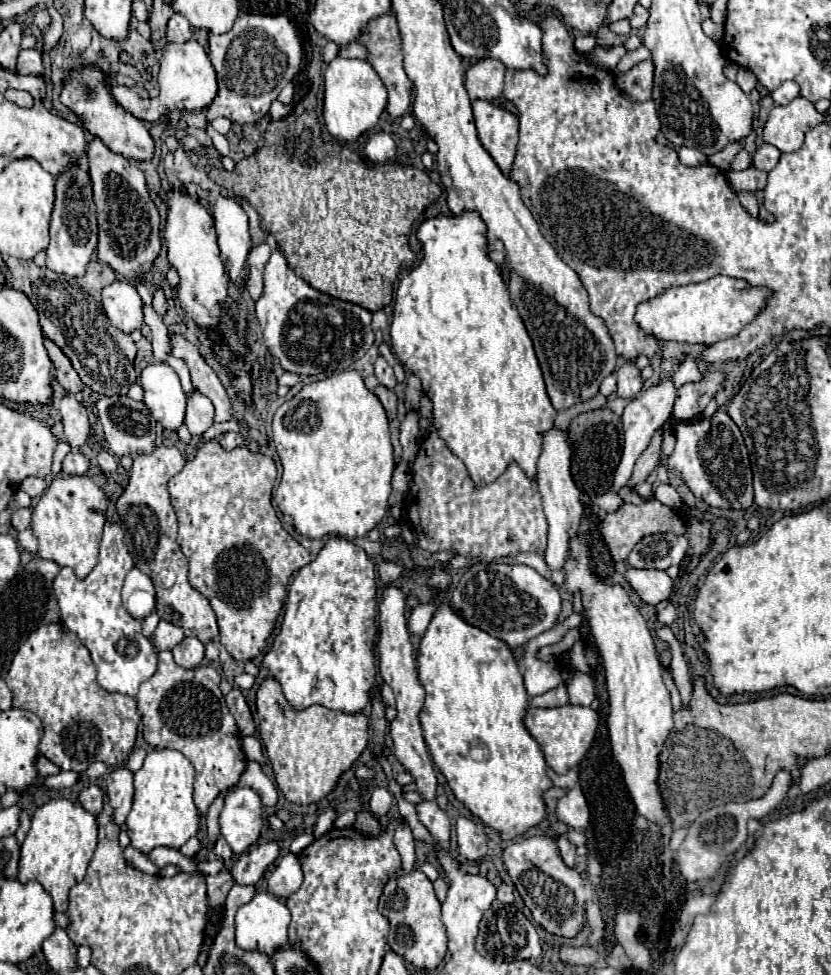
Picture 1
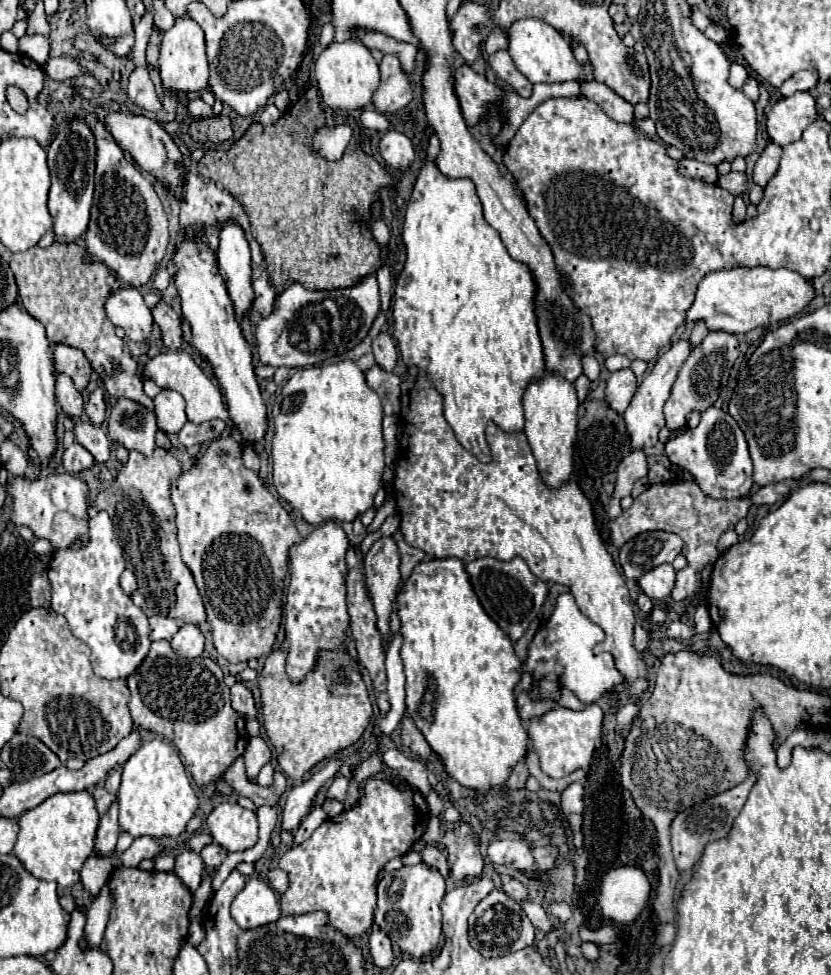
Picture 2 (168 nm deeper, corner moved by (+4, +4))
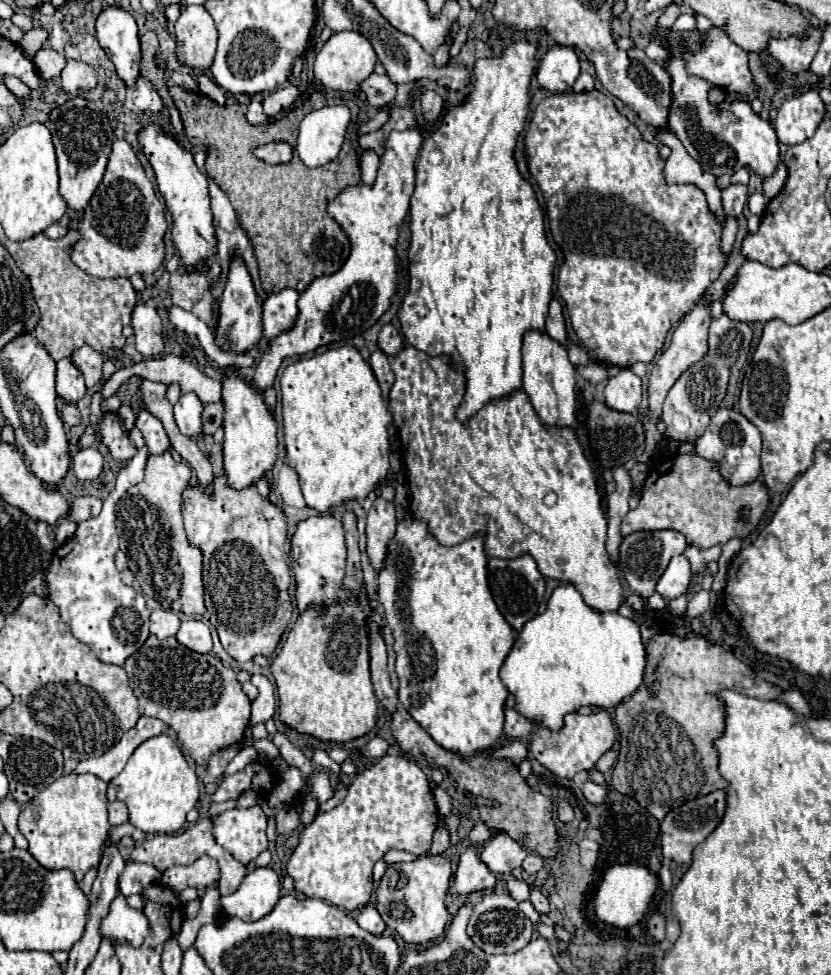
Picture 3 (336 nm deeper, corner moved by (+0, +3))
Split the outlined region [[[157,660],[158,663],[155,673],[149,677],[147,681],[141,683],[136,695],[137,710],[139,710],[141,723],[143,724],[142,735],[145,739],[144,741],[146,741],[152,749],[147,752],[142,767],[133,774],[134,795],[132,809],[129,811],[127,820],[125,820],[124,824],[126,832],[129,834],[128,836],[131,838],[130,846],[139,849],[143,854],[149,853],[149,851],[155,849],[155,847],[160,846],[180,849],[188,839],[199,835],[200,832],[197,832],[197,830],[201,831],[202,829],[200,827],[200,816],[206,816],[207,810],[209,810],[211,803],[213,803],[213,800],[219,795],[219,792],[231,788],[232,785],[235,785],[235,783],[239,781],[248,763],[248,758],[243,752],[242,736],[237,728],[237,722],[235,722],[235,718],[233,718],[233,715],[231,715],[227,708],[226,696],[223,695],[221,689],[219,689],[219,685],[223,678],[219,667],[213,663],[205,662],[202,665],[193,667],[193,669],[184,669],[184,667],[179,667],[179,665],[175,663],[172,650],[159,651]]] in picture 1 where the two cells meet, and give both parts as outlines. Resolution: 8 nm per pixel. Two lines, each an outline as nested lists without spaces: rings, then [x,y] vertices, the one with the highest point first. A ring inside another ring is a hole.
[[[172,650],[159,651],[157,660],[155,673],[141,683],[136,695],[137,710],[143,724],[142,735],[152,748],[175,749],[189,759],[195,772],[194,803],[200,816],[206,816],[219,792],[235,785],[245,772],[248,758],[243,752],[242,736],[227,708],[226,696],[219,689],[223,676],[217,665],[205,662],[193,669],[184,669],[175,663]]]
[[[152,748],[141,768],[133,774],[132,809],[124,827],[131,838],[130,846],[143,854],[155,847],[180,849],[191,837],[199,835],[200,813],[194,803],[195,772],[189,759],[175,749]]]

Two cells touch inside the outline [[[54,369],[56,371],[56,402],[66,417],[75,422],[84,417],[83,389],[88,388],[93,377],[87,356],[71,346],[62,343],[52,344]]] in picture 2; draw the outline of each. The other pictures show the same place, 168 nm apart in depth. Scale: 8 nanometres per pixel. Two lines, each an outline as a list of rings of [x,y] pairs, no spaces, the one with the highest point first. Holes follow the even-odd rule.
[[[62,343],[52,344],[52,349],[56,374],[68,375],[72,379],[75,389],[79,392],[88,388],[87,385],[94,372],[83,351]]]
[[[64,373],[56,374],[56,402],[66,417],[75,422],[84,417],[84,402],[81,392],[75,389],[72,379]]]

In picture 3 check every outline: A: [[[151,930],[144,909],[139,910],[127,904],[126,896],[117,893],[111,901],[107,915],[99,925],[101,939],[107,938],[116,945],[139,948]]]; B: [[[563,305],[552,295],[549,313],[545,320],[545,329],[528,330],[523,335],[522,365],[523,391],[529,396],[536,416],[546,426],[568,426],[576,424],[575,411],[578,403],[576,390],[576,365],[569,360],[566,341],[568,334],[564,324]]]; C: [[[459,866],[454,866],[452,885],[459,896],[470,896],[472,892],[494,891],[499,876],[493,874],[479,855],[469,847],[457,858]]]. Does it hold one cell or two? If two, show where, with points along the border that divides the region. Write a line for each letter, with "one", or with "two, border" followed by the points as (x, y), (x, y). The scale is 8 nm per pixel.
A: one
B: two, border (545, 328), (552, 337), (565, 347)
C: one

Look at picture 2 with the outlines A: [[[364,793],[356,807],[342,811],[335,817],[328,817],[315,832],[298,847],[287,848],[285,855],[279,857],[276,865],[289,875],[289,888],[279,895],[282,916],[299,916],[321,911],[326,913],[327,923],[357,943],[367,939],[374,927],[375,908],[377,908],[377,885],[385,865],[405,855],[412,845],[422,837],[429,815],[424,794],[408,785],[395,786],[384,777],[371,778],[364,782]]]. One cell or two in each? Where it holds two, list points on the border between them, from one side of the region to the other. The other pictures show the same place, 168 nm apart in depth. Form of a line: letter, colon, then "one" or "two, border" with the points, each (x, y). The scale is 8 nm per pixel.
A: one

